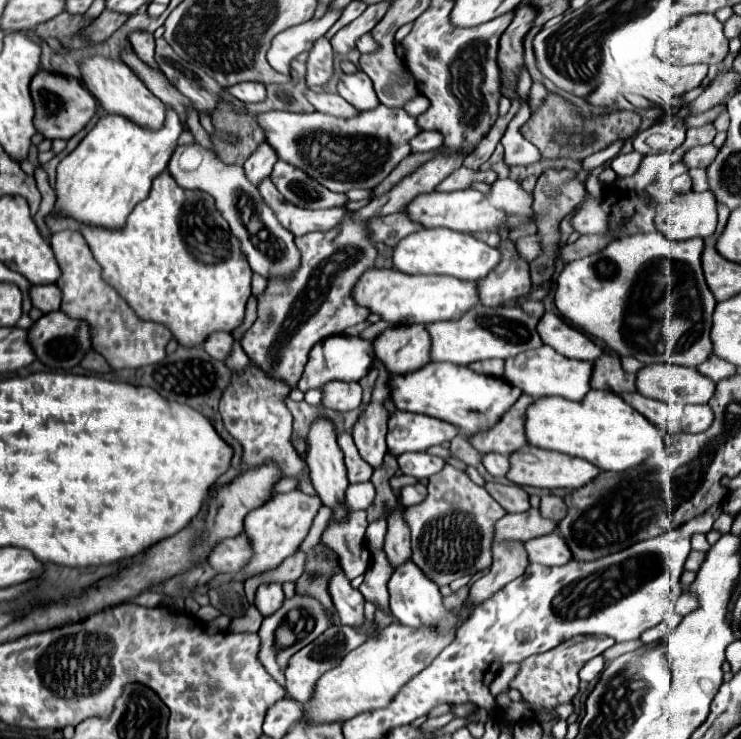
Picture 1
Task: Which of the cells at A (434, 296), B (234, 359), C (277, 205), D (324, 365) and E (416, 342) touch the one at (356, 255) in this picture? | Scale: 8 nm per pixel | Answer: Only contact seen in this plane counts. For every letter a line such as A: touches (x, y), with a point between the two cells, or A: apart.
A: touches (354, 288)
B: touches (244, 351)
C: touches (323, 230)
D: touches (310, 352)
E: apart

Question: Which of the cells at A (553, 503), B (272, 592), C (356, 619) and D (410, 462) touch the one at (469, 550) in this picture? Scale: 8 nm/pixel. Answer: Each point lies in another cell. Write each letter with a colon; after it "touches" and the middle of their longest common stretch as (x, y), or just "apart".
A: apart
B: apart
C: apart
D: touches (437, 471)

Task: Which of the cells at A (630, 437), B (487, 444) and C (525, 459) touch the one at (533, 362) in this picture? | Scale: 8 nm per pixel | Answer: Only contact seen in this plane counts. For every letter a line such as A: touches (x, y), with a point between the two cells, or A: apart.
A: touches (564, 397)
B: touches (528, 394)
C: apart

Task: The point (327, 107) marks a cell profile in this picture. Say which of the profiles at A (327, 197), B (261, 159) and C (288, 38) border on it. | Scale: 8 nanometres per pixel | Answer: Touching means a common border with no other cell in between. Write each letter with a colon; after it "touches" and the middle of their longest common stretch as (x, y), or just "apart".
A: apart
B: apart
C: apart

